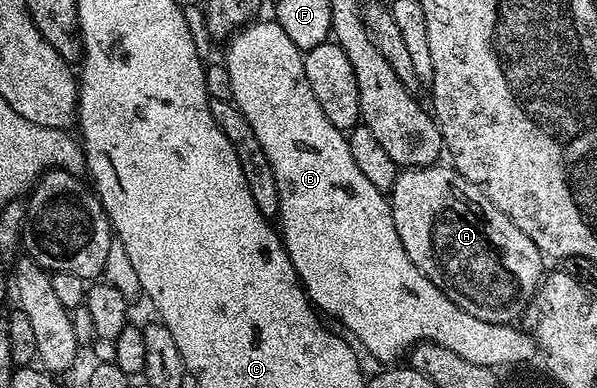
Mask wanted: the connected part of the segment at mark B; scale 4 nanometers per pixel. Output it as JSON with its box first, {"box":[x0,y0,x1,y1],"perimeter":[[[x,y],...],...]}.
{"box":[225,21,535,369],"perimeter":[[[276,21],[259,22],[248,22],[242,29],[234,32],[233,38],[226,44],[228,47],[225,62],[229,69],[229,78],[233,84],[233,102],[245,117],[245,121],[249,121],[249,125],[253,125],[253,133],[257,133],[257,141],[261,141],[261,149],[265,149],[265,157],[269,157],[269,165],[273,165],[273,177],[277,177],[277,193],[279,194],[277,227],[281,232],[285,249],[289,253],[289,261],[293,265],[293,269],[299,274],[300,284],[306,291],[308,299],[324,316],[332,315],[344,327],[344,329],[342,328],[344,332],[352,331],[359,338],[360,344],[358,343],[358,346],[360,348],[363,346],[373,358],[380,359],[383,365],[402,360],[399,358],[402,355],[404,358],[416,343],[445,345],[445,349],[457,353],[457,357],[465,357],[465,361],[473,361],[473,365],[485,365],[492,369],[511,367],[514,363],[529,362],[535,355],[535,339],[533,336],[526,335],[525,332],[517,329],[518,326],[481,321],[481,317],[473,317],[473,313],[465,313],[465,309],[453,305],[453,301],[449,301],[449,297],[445,297],[445,293],[441,293],[441,289],[437,289],[437,285],[433,285],[433,281],[429,281],[429,277],[425,277],[425,273],[421,273],[421,269],[417,269],[413,265],[409,253],[405,253],[405,245],[401,245],[397,225],[393,225],[393,213],[388,196],[384,192],[378,191],[361,174],[361,169],[357,169],[357,165],[353,161],[353,153],[349,153],[347,135],[338,131],[333,125],[333,121],[329,121],[329,117],[325,117],[321,105],[317,105],[317,97],[313,97],[313,89],[309,89],[309,77],[305,77],[304,52],[289,39],[288,34],[281,29],[281,25]]]}

